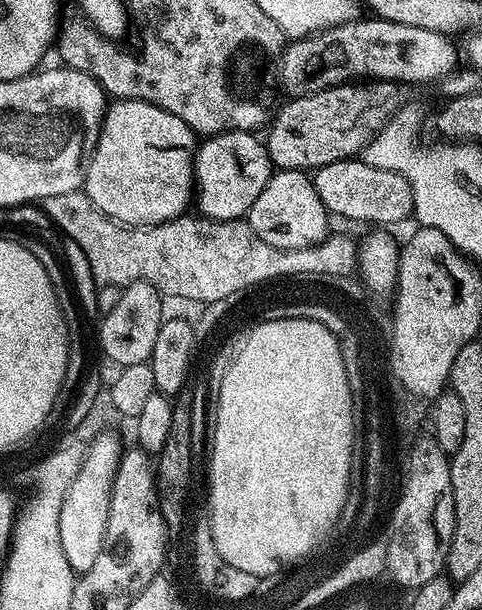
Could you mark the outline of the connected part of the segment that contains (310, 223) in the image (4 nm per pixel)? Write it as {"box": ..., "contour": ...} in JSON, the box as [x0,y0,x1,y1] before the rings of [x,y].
{"box":[247,169,330,250],"contour":[[[278,169],[249,203],[248,214],[247,224],[250,228],[264,242],[270,242],[281,250],[309,248],[330,229],[329,210],[319,198],[319,192],[315,192],[310,175],[300,170]]]}

